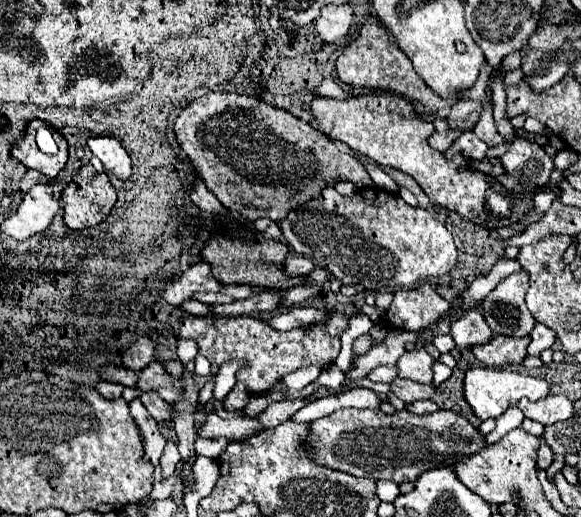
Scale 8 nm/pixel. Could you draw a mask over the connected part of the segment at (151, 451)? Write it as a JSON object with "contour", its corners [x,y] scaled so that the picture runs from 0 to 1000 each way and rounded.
{"contour":[[[229,772],[222,779],[225,787],[225,803],[232,810],[232,818],[239,822],[243,830],[243,841],[246,841],[246,857],[250,857],[250,888],[263,899],[274,896],[274,884],[281,880],[281,868],[287,861],[284,845],[274,838],[274,826],[270,826],[270,814],[256,803],[256,795],[246,787],[246,779],[236,772]]]}

